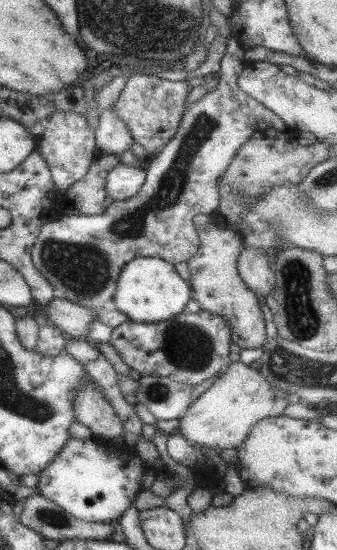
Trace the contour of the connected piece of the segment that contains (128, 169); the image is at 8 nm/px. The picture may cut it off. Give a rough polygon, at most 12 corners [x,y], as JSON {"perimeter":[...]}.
{"perimeter":[[120,163],[108,172],[109,201],[139,192],[146,171]]}

